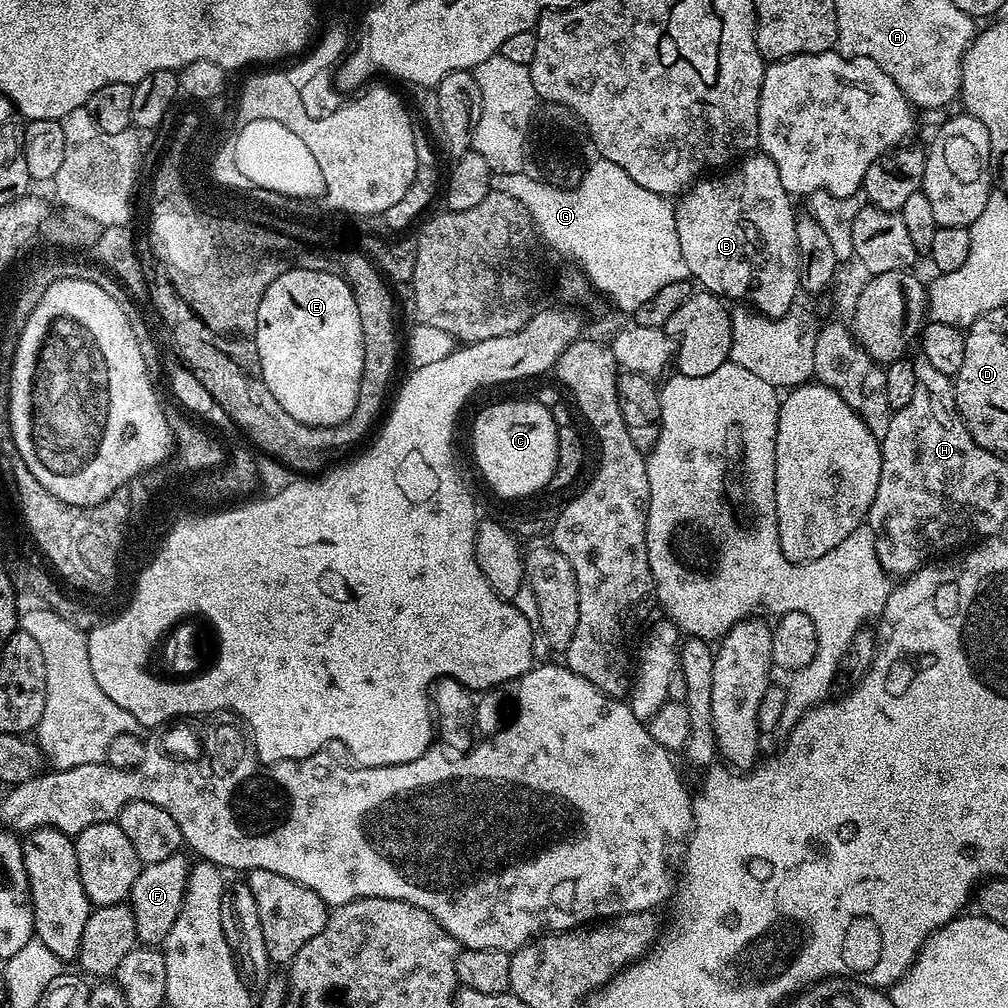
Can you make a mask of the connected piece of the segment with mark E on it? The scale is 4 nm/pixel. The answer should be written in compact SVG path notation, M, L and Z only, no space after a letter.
M285 267L258 302L254 345L268 391L290 418L309 428L348 423L360 393L363 336L352 285L343 275Z

